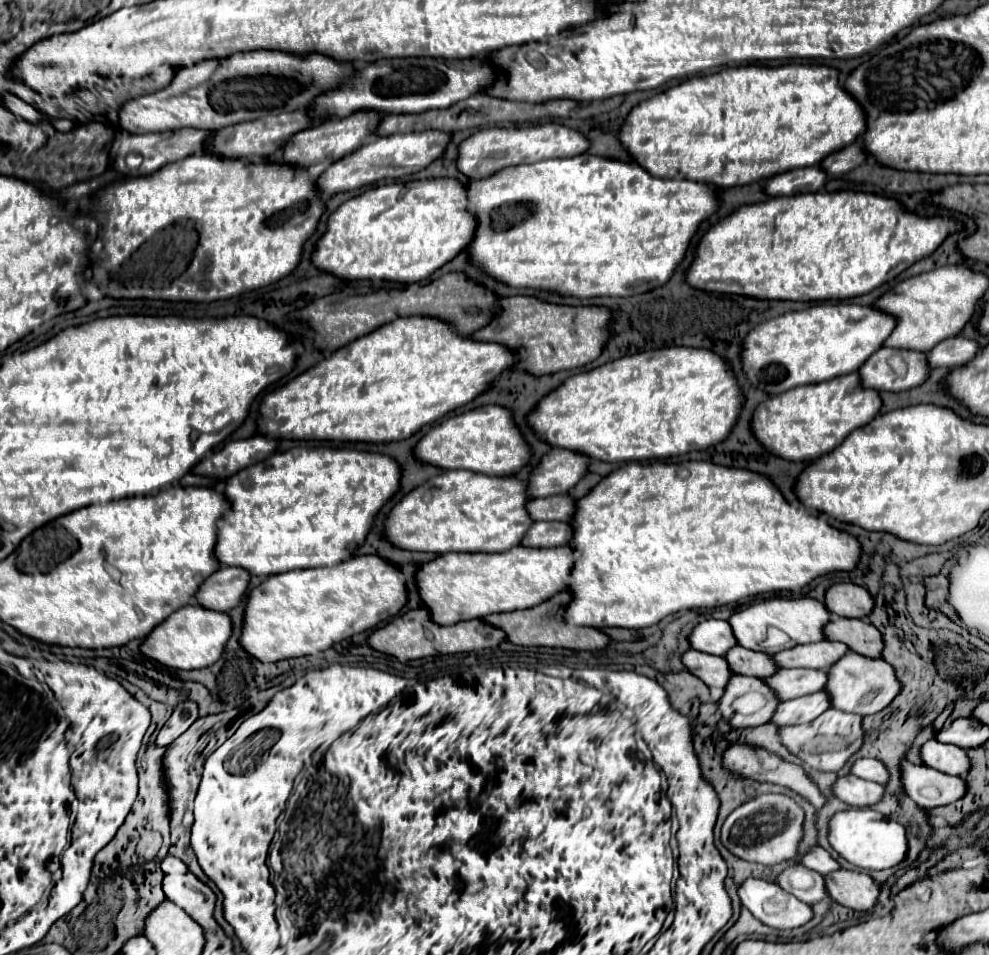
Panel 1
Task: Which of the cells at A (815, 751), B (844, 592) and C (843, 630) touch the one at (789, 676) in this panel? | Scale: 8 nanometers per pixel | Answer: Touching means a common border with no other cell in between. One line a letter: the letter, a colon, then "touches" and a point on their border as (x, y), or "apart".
A: apart
B: apart
C: apart

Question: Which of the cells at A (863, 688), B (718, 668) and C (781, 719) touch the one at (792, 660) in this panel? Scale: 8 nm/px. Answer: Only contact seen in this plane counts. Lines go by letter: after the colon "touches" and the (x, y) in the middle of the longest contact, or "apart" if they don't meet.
A: touches (837, 660)
B: apart
C: apart

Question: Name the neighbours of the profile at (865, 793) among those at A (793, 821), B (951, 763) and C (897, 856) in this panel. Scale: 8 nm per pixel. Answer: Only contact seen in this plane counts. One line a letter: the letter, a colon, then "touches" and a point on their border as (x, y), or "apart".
A: apart
B: apart
C: touches (860, 807)

